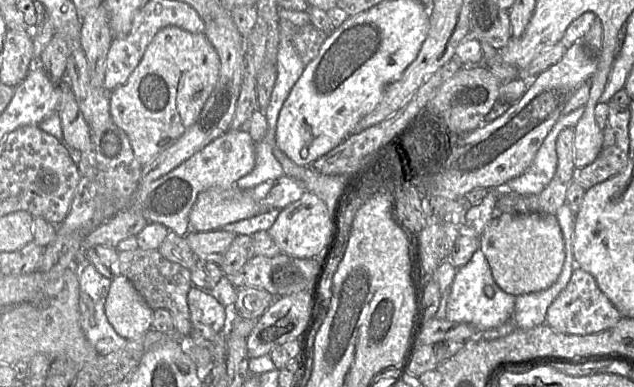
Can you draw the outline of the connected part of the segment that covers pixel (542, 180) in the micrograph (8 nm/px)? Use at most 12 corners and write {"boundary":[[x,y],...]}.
{"boundary":[[585,107],[558,119],[530,167],[506,191],[534,195],[550,184],[558,164],[558,135],[575,128]]}

